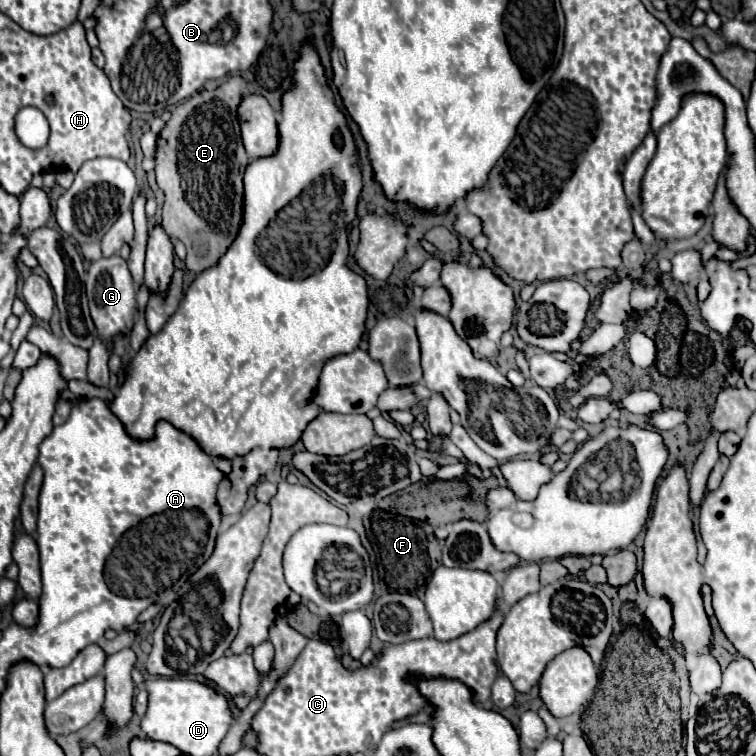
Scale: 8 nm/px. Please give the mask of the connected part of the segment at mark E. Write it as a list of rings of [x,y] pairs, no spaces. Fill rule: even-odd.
[[[240,75],[228,77],[214,91],[200,91],[172,111],[172,119],[158,137],[156,179],[166,193],[162,227],[170,239],[186,245],[188,255],[184,263],[192,273],[202,273],[218,265],[242,227],[242,177],[250,163],[238,125],[238,105],[244,91],[246,81]]]

